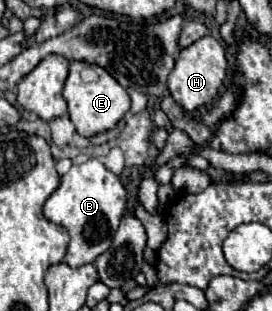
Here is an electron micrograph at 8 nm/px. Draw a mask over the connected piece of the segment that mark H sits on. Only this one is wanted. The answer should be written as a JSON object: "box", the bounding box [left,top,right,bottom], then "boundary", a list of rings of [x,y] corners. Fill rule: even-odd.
{"box":[169,36,227,112],"boundary":[[[203,36],[195,44],[181,50],[179,60],[175,62],[175,68],[169,76],[169,92],[173,100],[185,110],[185,112],[197,112],[201,106],[211,104],[215,96],[219,94],[219,88],[223,86],[227,78],[227,60],[223,46],[213,36]]]}

